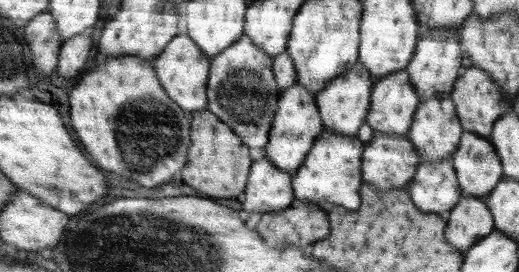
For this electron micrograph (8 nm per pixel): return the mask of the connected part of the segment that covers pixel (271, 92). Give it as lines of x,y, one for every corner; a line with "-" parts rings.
247,35
235,44
216,54
212,60
212,72
208,77
209,110
228,124
232,130
245,138
249,148
264,148
269,136
271,122
275,121
275,110
279,98
279,87
275,77
272,58

